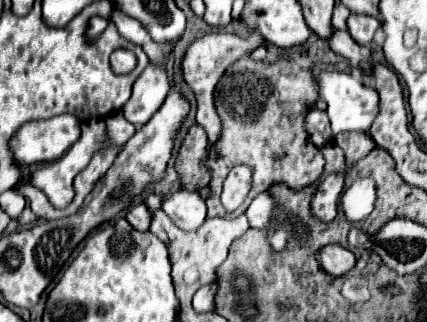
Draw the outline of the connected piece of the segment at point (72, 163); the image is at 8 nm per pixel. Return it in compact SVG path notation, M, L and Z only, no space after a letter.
M102 118L84 122L84 124L82 124L82 138L59 160L54 160L54 162L50 162L50 164L46 164L46 166L42 166L42 168L38 168L38 170L34 170L34 172L28 174L30 184L36 186L38 190L42 190L42 192L48 196L48 200L50 200L56 208L66 208L66 206L72 202L72 198L74 198L72 180L74 180L74 176L90 162L92 154L94 154L98 148L102 148L102 146L106 144L106 132L104 132L104 128L106 128L106 124L104 124Z

